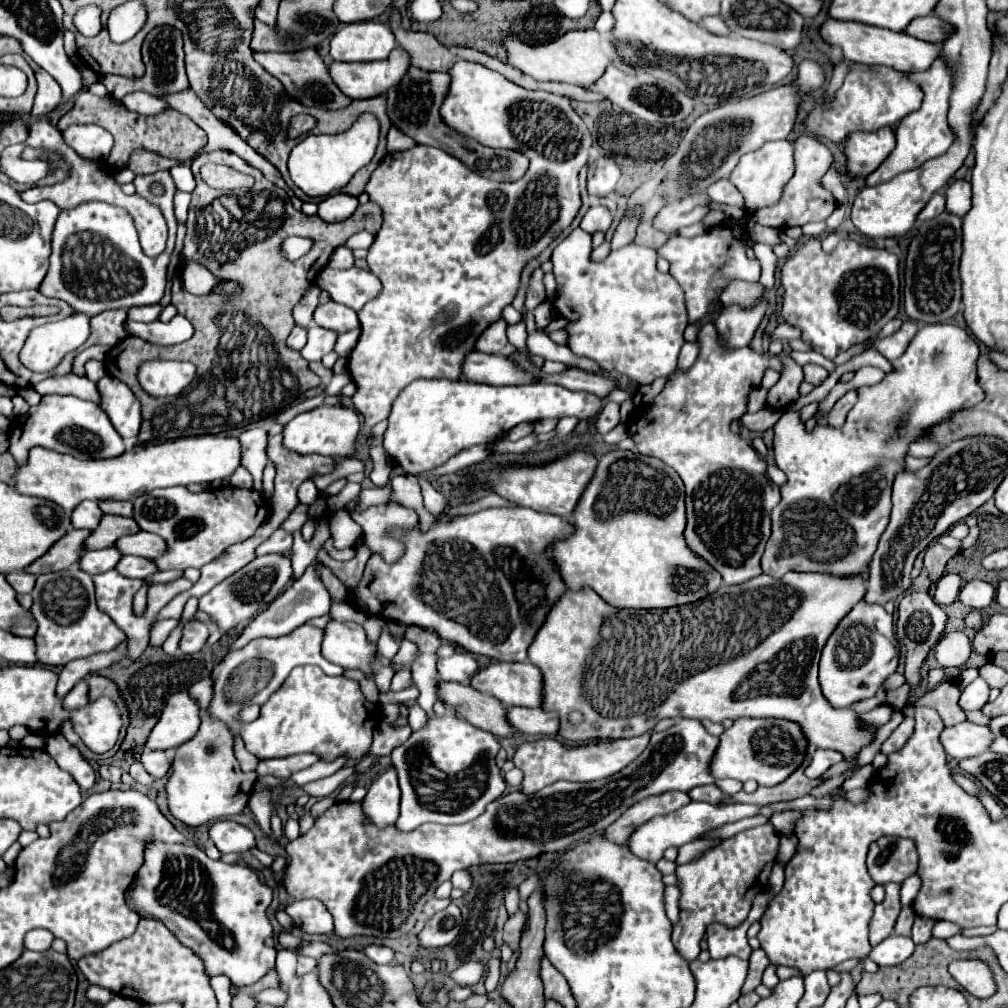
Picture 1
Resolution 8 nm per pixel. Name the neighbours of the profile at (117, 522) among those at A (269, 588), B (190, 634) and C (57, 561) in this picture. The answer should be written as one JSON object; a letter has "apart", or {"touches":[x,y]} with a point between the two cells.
{"A":"apart","B":"apart","C":{"touches":[84,540]}}

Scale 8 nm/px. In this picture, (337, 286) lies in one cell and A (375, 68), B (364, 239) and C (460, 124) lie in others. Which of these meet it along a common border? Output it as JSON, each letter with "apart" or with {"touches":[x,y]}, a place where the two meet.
{"A":"apart","B":"apart","C":{"touches":[379,290]}}

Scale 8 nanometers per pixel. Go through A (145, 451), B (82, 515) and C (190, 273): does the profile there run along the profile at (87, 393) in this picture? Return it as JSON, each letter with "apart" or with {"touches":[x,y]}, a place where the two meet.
{"A":"apart","B":"apart","C":"apart"}

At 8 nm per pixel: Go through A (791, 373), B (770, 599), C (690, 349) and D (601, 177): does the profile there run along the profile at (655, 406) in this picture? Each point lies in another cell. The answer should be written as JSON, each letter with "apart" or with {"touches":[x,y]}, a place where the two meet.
{"A":{"touches":[780,363]},"B":{"touches":[742,582]},"C":{"touches":[695,360]},"D":"apart"}

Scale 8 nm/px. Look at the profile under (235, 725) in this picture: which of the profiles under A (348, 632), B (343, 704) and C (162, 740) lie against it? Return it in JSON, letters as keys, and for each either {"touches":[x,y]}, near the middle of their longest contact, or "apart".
{"A":{"touches":[325,656]},"B":{"touches":[299,666]},"C":{"touches":[193,736]}}

